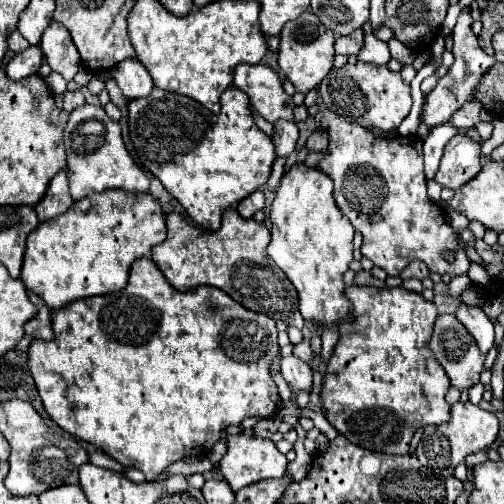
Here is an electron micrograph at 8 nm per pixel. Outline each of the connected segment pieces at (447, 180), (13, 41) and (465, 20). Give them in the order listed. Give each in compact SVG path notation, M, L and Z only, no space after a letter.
M457 134L447 146L441 158L435 182L443 188L457 190L467 184L481 170L481 144L465 134Z
M15 30L11 36L9 36L9 40L7 40L7 44L9 44L9 50L11 52L23 52L23 48L27 48L29 46L29 42Z
M465 8L457 20L457 26L453 30L453 40L455 40L455 46L453 46L453 54L455 54L455 64L449 68L449 74L439 78L437 86L425 94L425 104L423 104L423 114L421 114L421 122L429 128L433 126L439 126L439 124L445 124L449 122L449 118L469 100L475 100L473 92L481 80L481 76L487 72L487 68L491 68L495 64L495 58L493 56L487 56L481 48L479 48L479 42L477 42L477 36L473 34L471 30L471 24L473 24L473 18L471 18L471 10Z

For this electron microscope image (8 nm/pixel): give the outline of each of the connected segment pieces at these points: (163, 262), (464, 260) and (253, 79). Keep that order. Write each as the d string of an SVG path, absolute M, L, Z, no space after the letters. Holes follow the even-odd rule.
M235 208L223 212L221 228L217 232L207 232L205 236L203 228L191 226L179 212L167 214L165 222L167 240L153 248L151 260L175 290L185 292L201 284L215 286L253 312L263 312L273 320L299 326L297 320L301 320L301 314L297 308L297 292L277 264L267 262L265 246L269 244L269 230L265 224L241 218Z
M325 110L321 114L321 130L327 134L329 144L325 150L325 156L319 160L321 172L327 172L331 180L335 182L333 198L339 206L339 210L349 218L353 228L363 234L363 256L369 258L375 266L383 268L389 276L399 276L401 270L413 262L421 260L427 264L431 272L437 274L449 274L449 276L461 276L467 274L470 267L470 259L465 250L459 246L459 238L449 226L443 210L429 200L427 186L425 186L425 174L423 174L423 152L421 152L421 140L417 136L391 136L387 140L373 136L371 130L361 128L357 124L349 124L343 118L335 116L333 112ZM445 250L455 252L455 262L449 264L443 258Z
M239 64L233 72L233 84L249 96L253 112L269 122L293 120L293 100L285 94L277 73L263 64Z

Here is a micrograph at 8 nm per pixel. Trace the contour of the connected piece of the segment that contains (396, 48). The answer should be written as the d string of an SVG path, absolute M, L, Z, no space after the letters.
M391 38L391 40L387 42L387 46L389 46L391 56L393 56L395 60L399 60L401 64L411 64L411 62L415 60L415 52L411 52L411 50L409 50L407 46L403 46L399 40Z

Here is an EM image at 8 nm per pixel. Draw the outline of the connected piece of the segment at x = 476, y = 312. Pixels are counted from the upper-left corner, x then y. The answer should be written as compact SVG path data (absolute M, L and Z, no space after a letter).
M459 304L455 316L465 324L469 334L475 338L481 354L487 356L487 352L491 350L491 346L495 342L493 322L485 316L485 312L481 308L471 308L467 304Z

